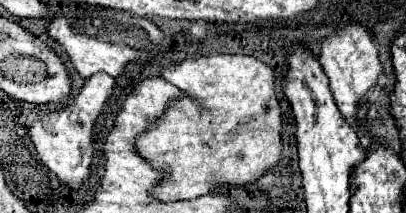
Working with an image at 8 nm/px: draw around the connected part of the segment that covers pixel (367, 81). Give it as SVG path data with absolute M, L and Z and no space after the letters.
M347 22L345 26L339 26L331 36L327 36L321 42L319 62L321 62L321 66L323 66L323 70L325 70L327 78L329 78L329 88L331 88L331 94L335 98L335 104L339 106L345 120L353 128L357 128L357 124L355 124L355 108L357 108L361 98L367 98L369 88L373 84L377 84L381 74L383 74L377 48L373 46L367 30L357 22Z

